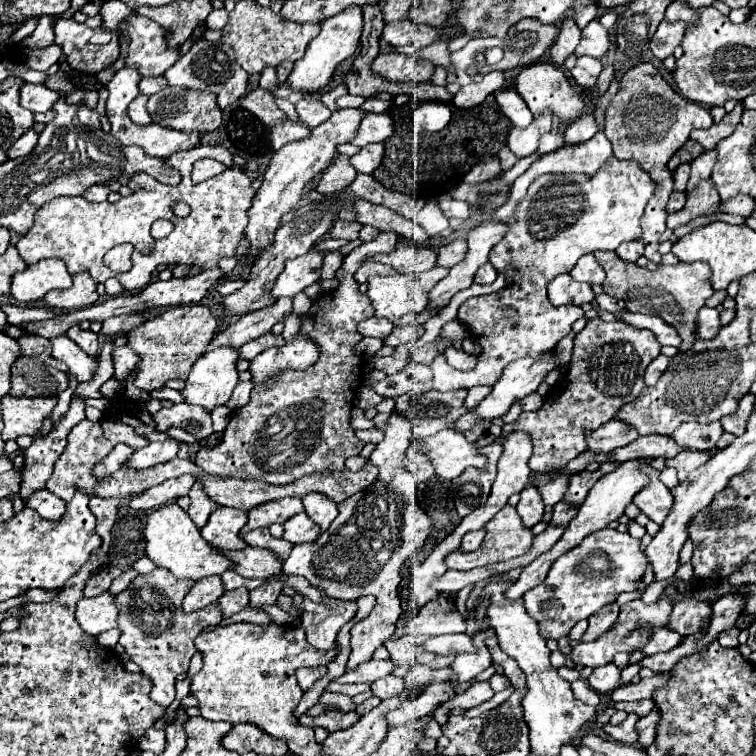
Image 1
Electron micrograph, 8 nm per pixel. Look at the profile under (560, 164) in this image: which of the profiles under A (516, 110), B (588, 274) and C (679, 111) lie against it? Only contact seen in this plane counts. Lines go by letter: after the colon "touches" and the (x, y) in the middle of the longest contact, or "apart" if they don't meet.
A: apart
B: apart
C: touches (608, 140)

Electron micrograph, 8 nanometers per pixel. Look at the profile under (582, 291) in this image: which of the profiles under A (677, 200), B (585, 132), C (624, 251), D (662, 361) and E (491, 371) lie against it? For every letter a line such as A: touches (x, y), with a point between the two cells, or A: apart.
A: apart
B: apart
C: apart
D: apart
E: touches (550, 300)

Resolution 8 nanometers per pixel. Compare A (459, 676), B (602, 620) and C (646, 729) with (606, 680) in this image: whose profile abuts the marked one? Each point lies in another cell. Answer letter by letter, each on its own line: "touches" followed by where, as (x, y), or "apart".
A: apart
B: apart
C: apart

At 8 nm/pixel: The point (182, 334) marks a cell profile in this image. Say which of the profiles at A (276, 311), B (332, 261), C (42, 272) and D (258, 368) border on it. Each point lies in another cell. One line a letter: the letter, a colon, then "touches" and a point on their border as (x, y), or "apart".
A: touches (208, 344)
B: apart
C: apart
D: apart

